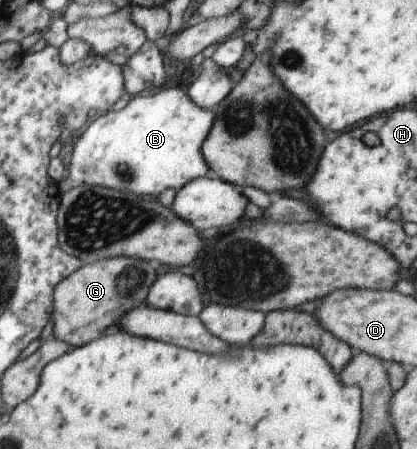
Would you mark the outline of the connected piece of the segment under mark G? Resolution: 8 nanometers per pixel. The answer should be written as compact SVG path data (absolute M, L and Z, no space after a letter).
M115 257L83 264L55 286L52 313L55 339L74 348L114 330L121 315L146 305L149 288L158 276L156 269L161 265L157 260L147 262L137 257Z

